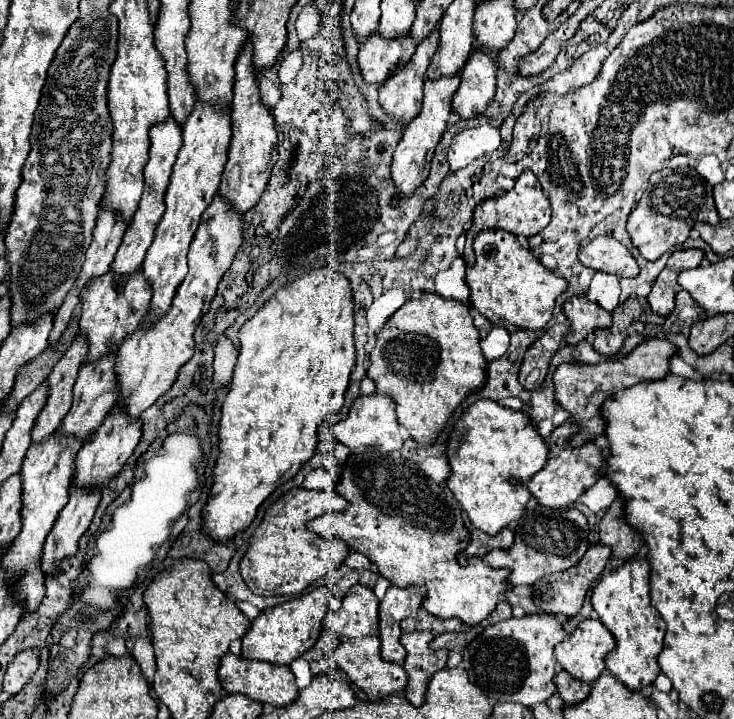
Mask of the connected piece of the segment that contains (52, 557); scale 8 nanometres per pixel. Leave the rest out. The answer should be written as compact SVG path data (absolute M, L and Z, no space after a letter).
M70 486L70 502L60 512L44 544L42 570L46 574L56 576L58 564L74 556L74 552L78 552L78 542L82 534L88 530L98 502L100 502L98 492L82 492Z

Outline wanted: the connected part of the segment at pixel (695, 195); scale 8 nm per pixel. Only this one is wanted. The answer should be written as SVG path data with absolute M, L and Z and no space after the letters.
M680 166L676 170L660 170L650 176L642 200L628 216L626 230L642 258L658 260L664 252L684 244L696 222L718 224L718 210L712 200L712 188L706 180L702 180L702 176L698 176L694 168Z

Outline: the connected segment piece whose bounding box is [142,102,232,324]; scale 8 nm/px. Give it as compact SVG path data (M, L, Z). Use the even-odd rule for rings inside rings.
M196 102L192 114L188 116L184 128L182 128L182 138L184 144L178 152L178 160L174 164L170 184L166 190L166 212L156 228L154 242L146 252L146 258L142 262L142 276L150 284L152 298L148 306L148 322L154 324L158 322L172 304L174 292L184 280L188 272L186 264L186 252L192 242L192 236L200 224L202 212L212 204L212 196L218 192L220 176L226 164L226 154L228 154L228 144L230 144L230 112L218 108L218 106L208 106L202 102Z

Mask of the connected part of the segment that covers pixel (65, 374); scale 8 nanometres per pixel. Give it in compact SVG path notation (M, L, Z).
M76 338L62 356L62 360L52 368L48 376L48 398L32 428L32 442L46 440L46 436L54 434L54 428L62 424L62 418L70 410L72 386L76 382L86 352L88 352L86 342L82 338Z

